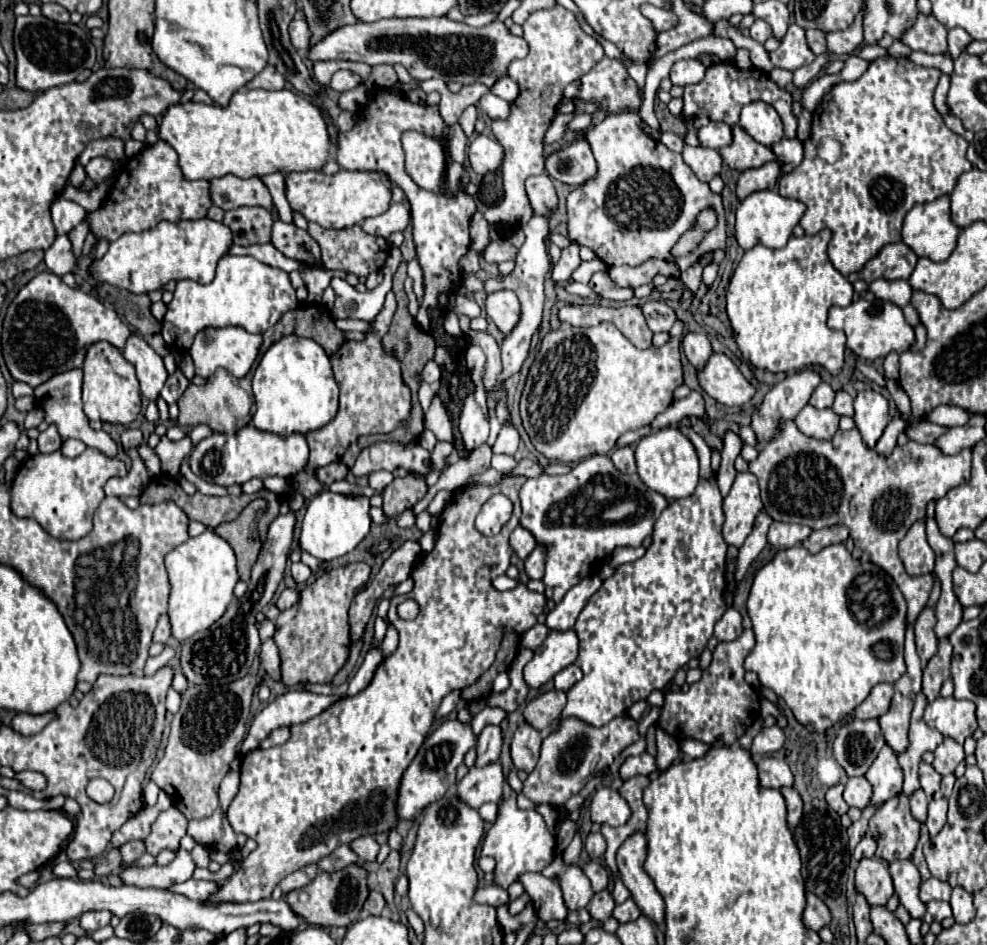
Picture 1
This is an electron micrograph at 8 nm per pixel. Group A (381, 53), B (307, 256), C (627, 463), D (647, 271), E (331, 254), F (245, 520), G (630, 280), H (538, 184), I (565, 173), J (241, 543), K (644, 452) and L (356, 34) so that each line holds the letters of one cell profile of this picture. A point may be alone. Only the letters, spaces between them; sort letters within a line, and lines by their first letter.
A L
B
C
D G
E
F J
H
I
K

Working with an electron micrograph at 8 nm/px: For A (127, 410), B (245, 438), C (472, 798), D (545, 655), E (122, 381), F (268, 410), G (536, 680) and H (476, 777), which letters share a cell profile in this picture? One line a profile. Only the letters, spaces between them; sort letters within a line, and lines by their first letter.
A E
B
C H
D G
F

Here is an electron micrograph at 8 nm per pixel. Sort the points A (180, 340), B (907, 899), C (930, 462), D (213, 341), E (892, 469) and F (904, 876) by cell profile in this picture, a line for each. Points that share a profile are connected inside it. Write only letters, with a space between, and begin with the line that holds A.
A
B F
C E
D

